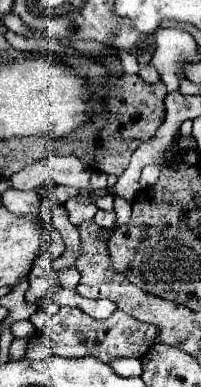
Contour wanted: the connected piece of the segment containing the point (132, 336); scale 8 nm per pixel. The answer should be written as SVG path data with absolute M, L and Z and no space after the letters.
M61 306L61 310L51 316L45 334L55 340L57 354L63 358L93 356L103 362L111 362L113 358L121 358L121 356L141 358L157 344L159 338L159 330L155 326L147 322L139 322L121 310L115 310L107 320L95 320L71 306Z

